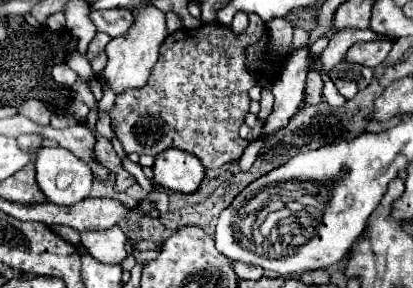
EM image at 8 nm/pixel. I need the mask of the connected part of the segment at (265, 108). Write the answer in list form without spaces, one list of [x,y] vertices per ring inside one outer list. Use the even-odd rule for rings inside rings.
[[[263,90],[261,92],[261,99],[259,102],[260,102],[260,111],[257,117],[262,123],[264,123],[273,109],[274,96],[272,92],[268,90]]]

